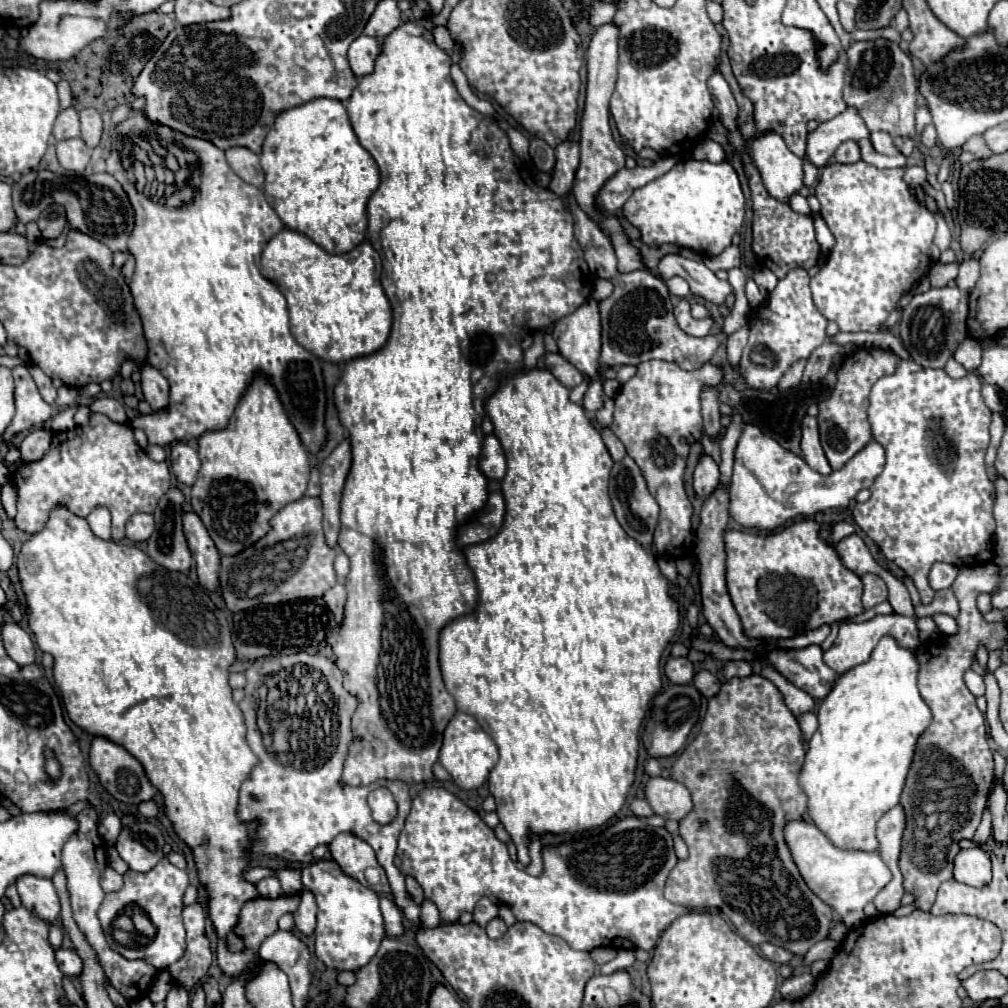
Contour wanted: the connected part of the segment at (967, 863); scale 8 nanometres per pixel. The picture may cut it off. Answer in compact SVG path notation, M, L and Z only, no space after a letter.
M983 848L961 850L955 858L955 880L969 886L985 886L991 882L991 858Z

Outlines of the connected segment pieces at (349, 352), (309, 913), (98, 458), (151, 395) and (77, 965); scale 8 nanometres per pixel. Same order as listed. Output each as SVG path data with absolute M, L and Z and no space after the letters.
M283 228L263 248L261 272L269 280L277 282L283 296L287 298L291 334L295 336L295 340L321 360L347 362L349 358L371 354L373 350L379 350L387 342L391 332L391 304L381 286L381 256L377 254L377 250L371 246L369 240L363 240L351 252L329 254L305 234Z
M301 890L301 904L293 914L293 918L295 918L295 928L303 936L311 936L315 932L315 914L317 914L317 902L313 894L309 890Z
M91 414L87 426L79 426L75 430L57 432L51 442L51 450L37 462L23 464L15 472L15 484L19 492L17 500L17 526L27 534L35 534L45 526L49 518L49 510L55 504L65 504L73 514L87 516L97 506L107 506L113 516L113 540L121 540L125 536L125 522L137 512L153 512L157 508L157 500L171 488L171 474L165 462L153 462L133 438L133 430L127 424L111 422L103 414Z
M145 366L141 370L141 388L153 410L169 408L169 382L157 368Z
M57 950L57 966L65 976L79 976L83 972L83 960L75 950Z

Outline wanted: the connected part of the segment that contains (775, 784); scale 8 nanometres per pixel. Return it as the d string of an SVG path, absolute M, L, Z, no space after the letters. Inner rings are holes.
M751 674L723 682L719 694L709 698L699 736L677 756L671 768L671 778L691 792L693 808L679 820L679 836L685 840L689 856L675 864L665 884L665 898L669 902L691 910L717 908L753 946L771 942L797 956L803 956L813 944L829 936L833 914L807 888L783 842L783 824L793 818L803 818L807 810L807 796L797 782L803 756L803 736L797 718L771 680ZM773 848L779 862L773 862Z

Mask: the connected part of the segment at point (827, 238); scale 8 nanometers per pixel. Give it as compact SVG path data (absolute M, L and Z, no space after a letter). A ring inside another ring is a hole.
M815 218L815 238L817 238L819 246L821 246L821 256L825 258L825 254L835 246L835 238L833 238L833 234L827 228L823 218Z

